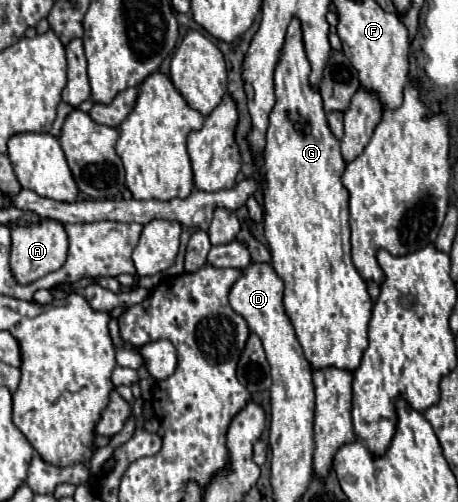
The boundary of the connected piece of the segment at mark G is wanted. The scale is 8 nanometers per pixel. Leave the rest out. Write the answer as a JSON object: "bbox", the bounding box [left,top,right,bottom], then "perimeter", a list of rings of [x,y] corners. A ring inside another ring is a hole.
{"bbox":[261,19,373,369],"perimeter":[[[293,19],[287,27],[285,45],[275,69],[275,107],[269,115],[269,127],[265,135],[265,149],[261,157],[263,171],[263,223],[265,239],[271,251],[271,265],[285,283],[283,303],[285,311],[295,327],[303,353],[313,369],[339,367],[357,369],[361,355],[367,347],[367,323],[371,319],[373,301],[367,293],[365,279],[357,273],[351,261],[349,245],[349,191],[339,181],[345,161],[341,157],[341,141],[327,125],[327,113],[323,99],[309,83],[311,65],[303,47],[301,21]],[[307,123],[309,133],[301,133],[295,125]]]}

